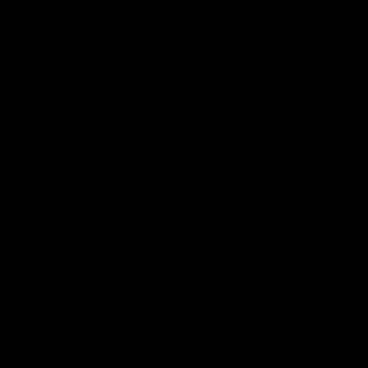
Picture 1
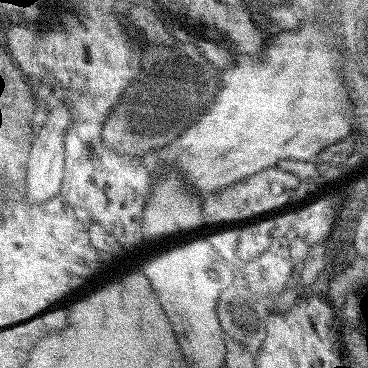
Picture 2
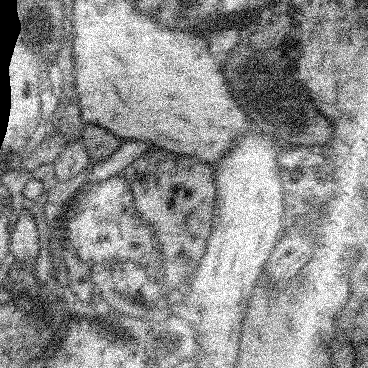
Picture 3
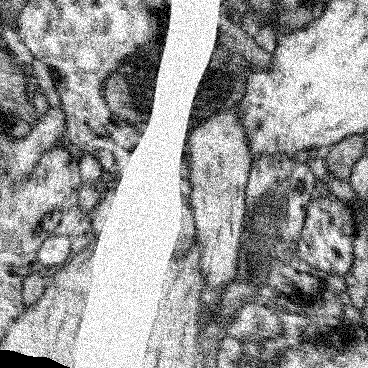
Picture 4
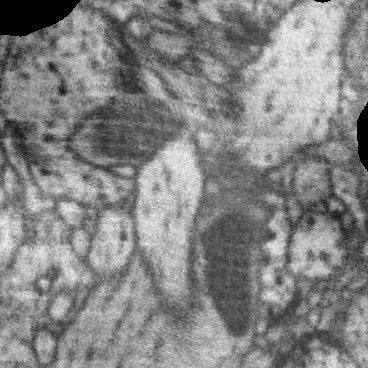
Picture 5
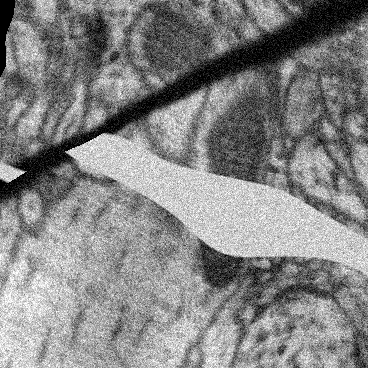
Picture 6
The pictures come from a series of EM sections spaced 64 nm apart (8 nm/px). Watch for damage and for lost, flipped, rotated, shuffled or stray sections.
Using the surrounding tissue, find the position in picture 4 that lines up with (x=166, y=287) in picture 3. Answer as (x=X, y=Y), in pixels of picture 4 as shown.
(x=267, y=283)

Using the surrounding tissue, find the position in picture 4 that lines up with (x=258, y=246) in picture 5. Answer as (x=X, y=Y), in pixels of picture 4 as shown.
(x=286, y=226)

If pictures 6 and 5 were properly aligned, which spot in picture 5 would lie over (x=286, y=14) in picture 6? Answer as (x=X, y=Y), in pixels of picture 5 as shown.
(x=230, y=61)

